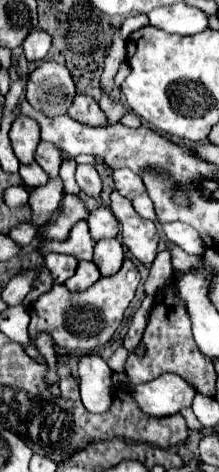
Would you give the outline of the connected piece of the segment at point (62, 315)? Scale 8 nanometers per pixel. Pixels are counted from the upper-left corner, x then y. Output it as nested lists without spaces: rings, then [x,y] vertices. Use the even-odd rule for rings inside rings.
[[[125,258],[123,268],[115,276],[99,278],[93,284],[93,288],[87,288],[85,292],[69,292],[63,284],[55,284],[51,292],[41,294],[29,308],[31,314],[29,334],[35,336],[45,330],[51,334],[57,346],[69,350],[93,350],[97,346],[103,346],[111,340],[113,332],[121,324],[123,314],[135,296],[139,280],[141,278],[137,268],[129,258]]]

